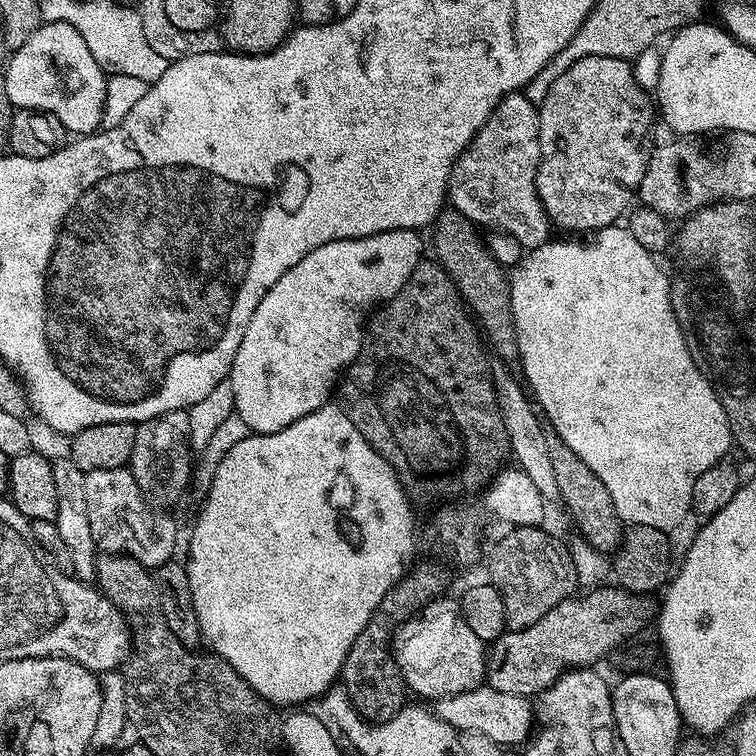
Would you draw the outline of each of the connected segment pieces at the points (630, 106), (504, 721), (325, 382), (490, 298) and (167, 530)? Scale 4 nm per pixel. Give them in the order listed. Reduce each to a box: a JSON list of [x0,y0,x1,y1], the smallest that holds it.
[[536,57,654,234],[434,686,534,746],[230,228,426,434],[430,210,520,361],[84,467,177,570]]

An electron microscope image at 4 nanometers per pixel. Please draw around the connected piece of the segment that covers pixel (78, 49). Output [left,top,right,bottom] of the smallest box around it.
[2,22,108,134]

